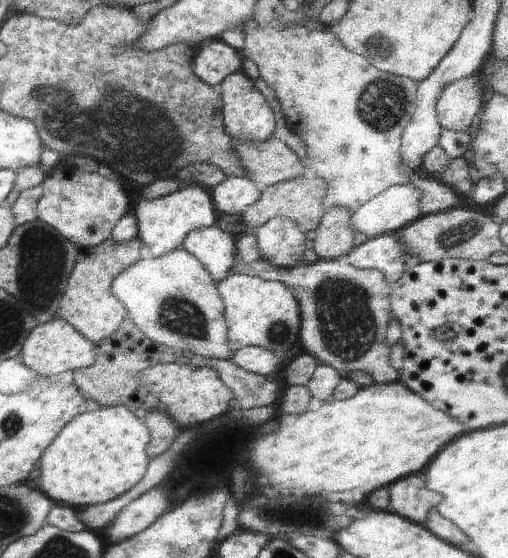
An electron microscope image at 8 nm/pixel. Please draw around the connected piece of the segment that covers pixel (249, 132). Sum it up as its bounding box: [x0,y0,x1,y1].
[221,70,276,143]

